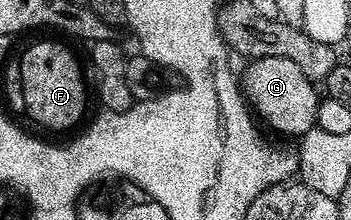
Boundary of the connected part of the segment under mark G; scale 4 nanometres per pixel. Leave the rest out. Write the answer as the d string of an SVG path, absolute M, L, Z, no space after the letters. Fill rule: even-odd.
M259 58L249 60L247 66L249 69L245 72L245 80L243 76L243 92L252 111L254 108L275 131L282 132L285 136L300 138L308 131L314 130L317 122L319 95L317 96L316 90L313 89L316 88L314 81L309 80L307 74L303 74L303 70L299 70L299 66L291 62L291 58Z

